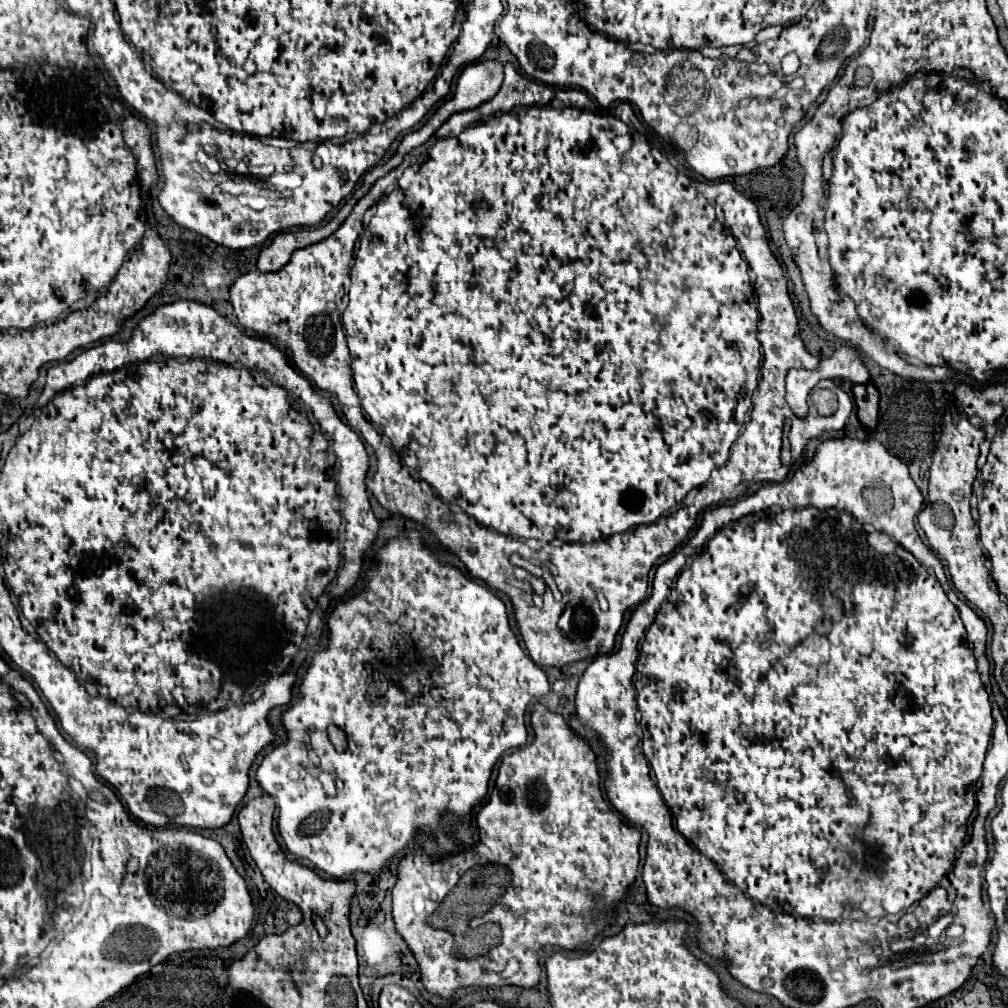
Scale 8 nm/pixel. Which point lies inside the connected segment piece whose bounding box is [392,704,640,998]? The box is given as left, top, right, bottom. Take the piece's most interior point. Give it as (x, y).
(548, 822)

